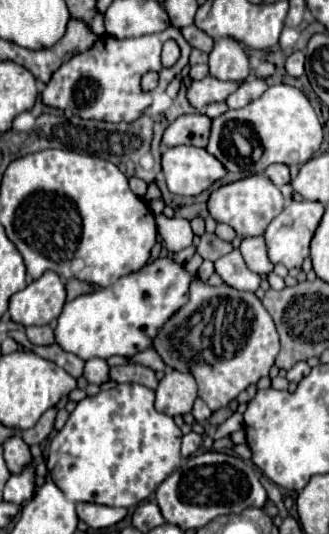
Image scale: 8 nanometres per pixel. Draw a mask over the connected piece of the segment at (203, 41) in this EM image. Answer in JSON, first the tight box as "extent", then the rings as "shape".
{"extent":[181,25,213,53],"shape":[[[195,25],[183,27],[181,31],[183,31],[183,37],[189,41],[191,47],[201,49],[201,51],[205,51],[205,53],[211,53],[211,49],[213,49],[213,39],[207,37],[203,31],[199,31]]]}

